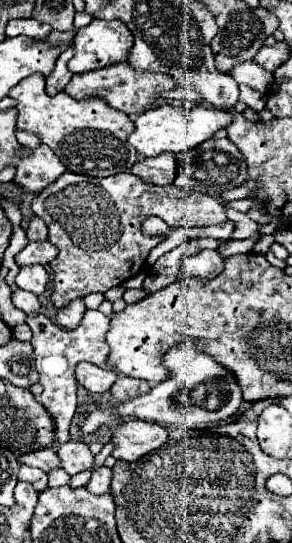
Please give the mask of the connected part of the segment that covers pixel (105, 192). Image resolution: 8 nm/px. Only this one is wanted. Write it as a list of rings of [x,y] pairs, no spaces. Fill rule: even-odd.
[[[65,172],[33,198],[31,210],[47,224],[49,242],[59,248],[57,258],[49,264],[53,270],[51,302],[55,308],[91,292],[107,292],[117,282],[133,278],[143,268],[149,252],[165,240],[165,236],[141,234],[141,222],[147,216],[159,216],[171,228],[199,228],[227,220],[221,200],[203,192],[187,192],[177,184],[145,184],[131,172],[107,178]]]

